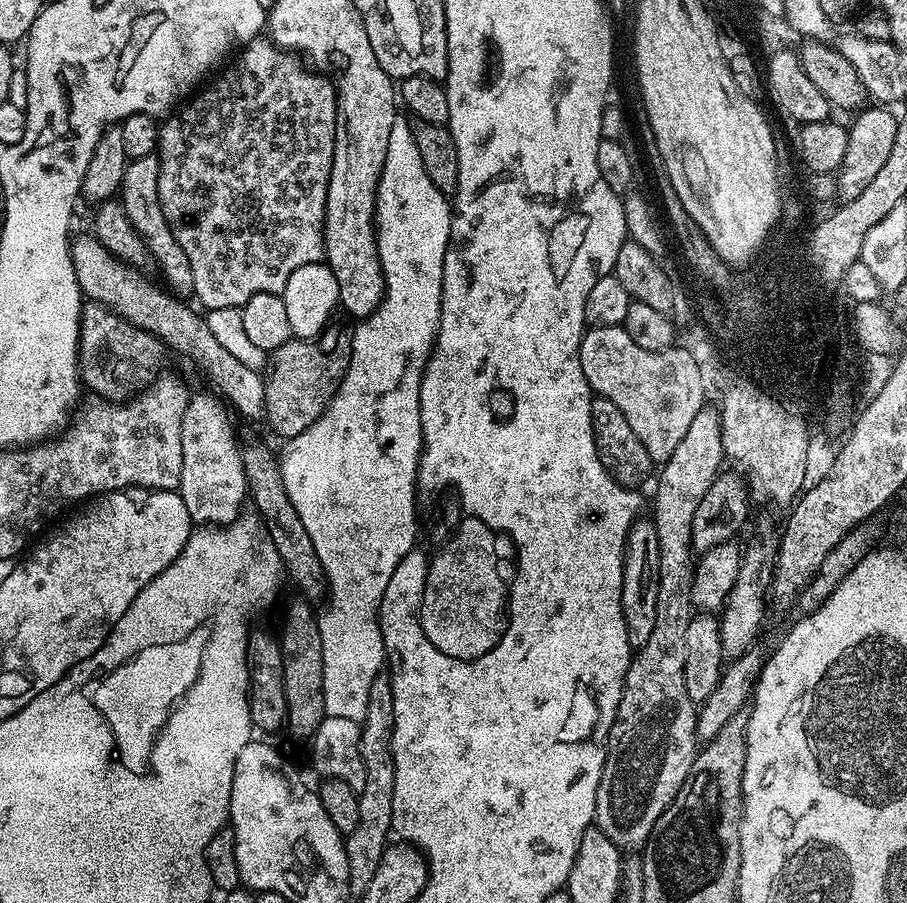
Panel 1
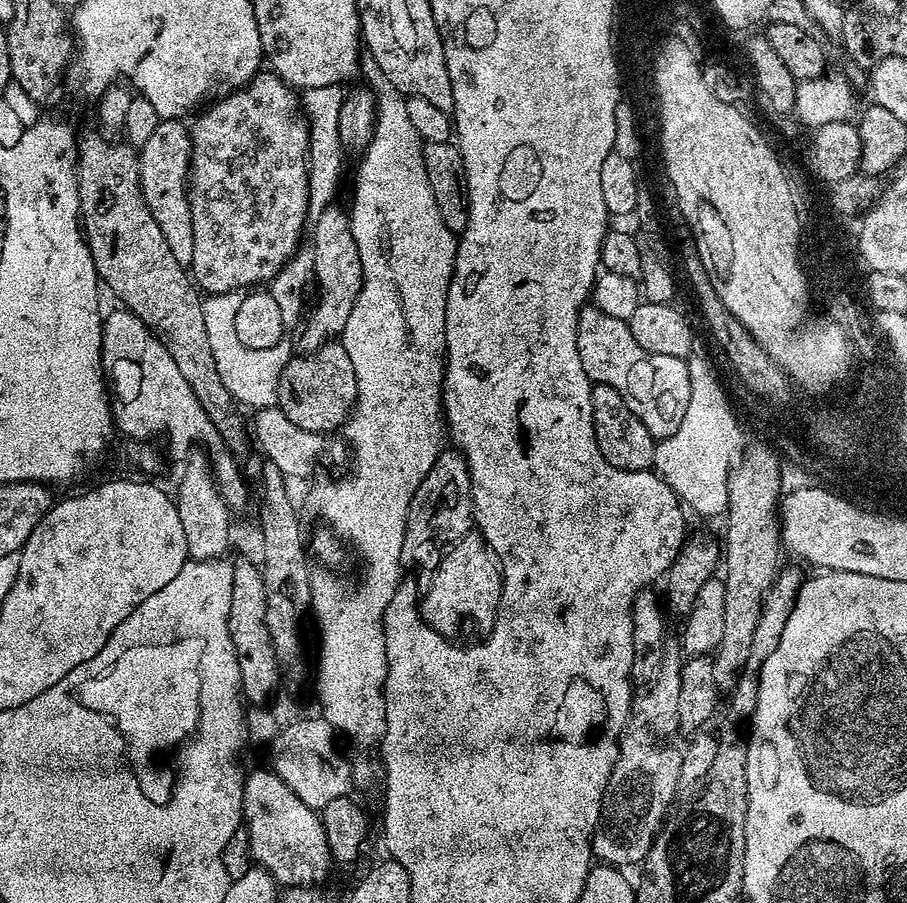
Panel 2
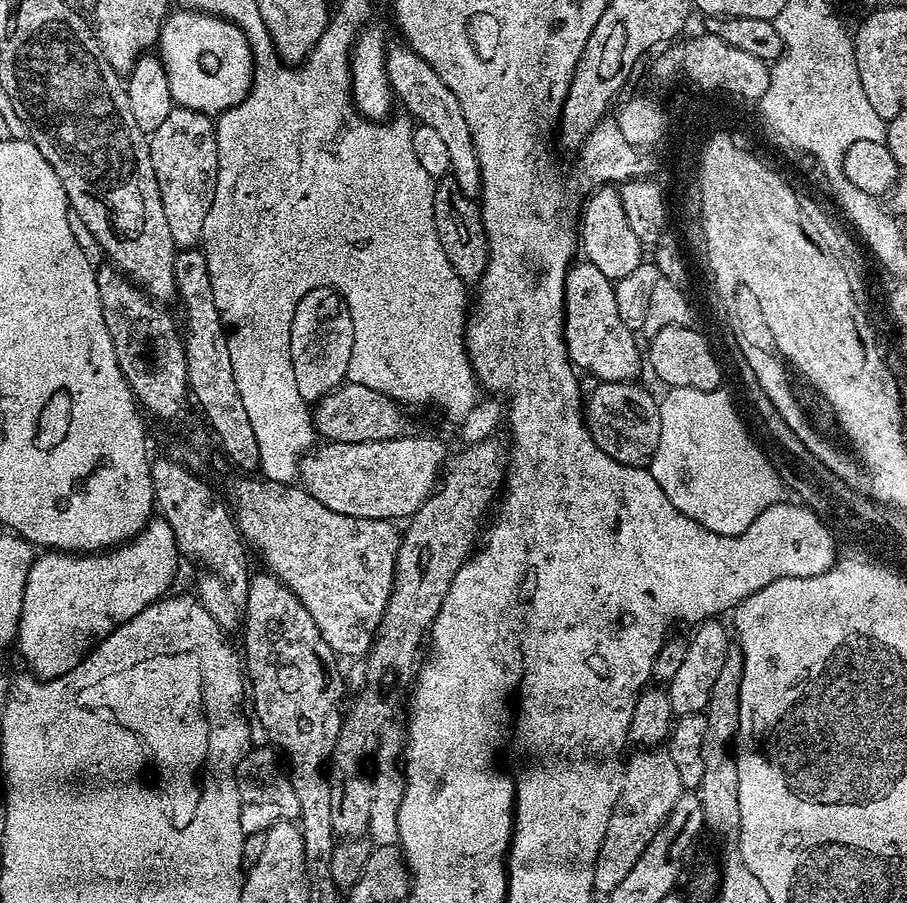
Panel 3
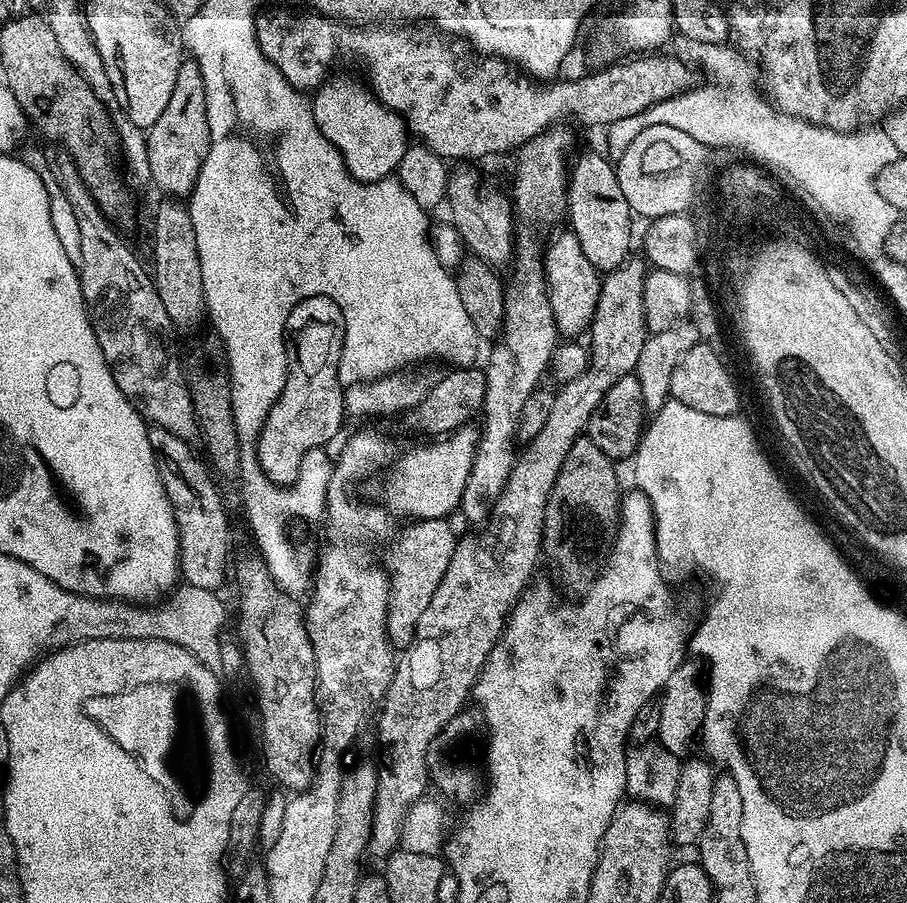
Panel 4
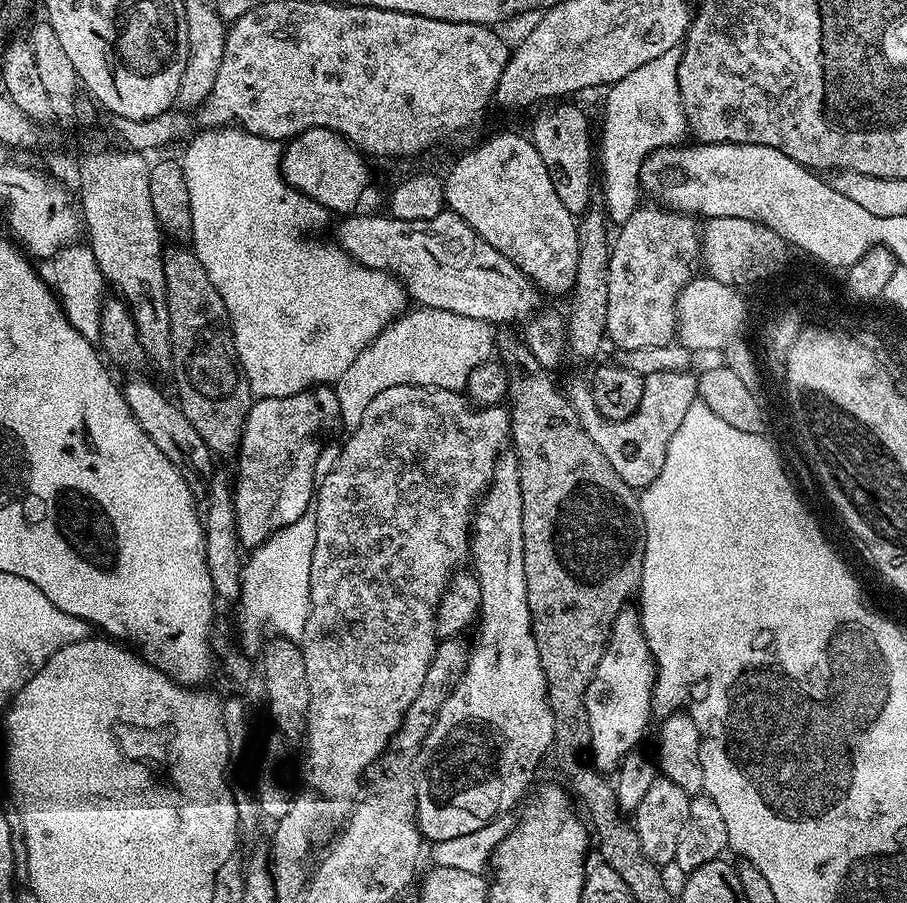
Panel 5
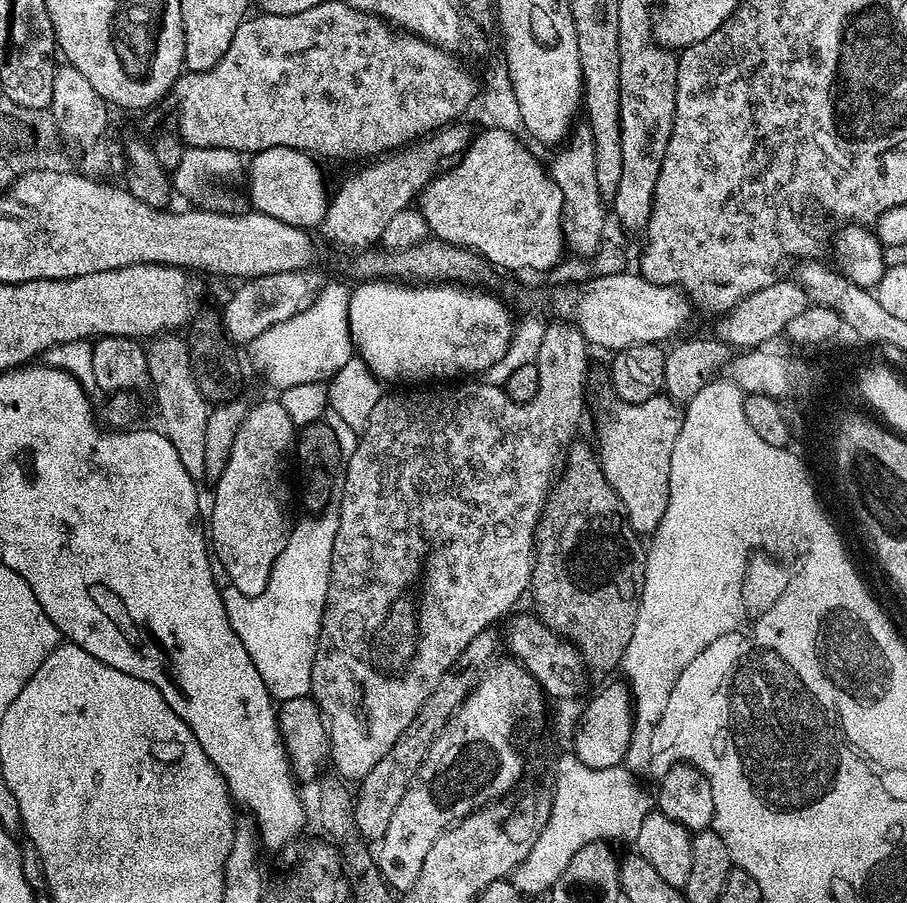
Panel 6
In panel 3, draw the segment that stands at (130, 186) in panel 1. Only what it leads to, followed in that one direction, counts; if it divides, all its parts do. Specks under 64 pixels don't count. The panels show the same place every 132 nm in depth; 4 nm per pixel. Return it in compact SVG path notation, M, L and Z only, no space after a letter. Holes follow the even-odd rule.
M173 107L172 112L166 114L166 122L151 132L148 149L154 162L154 174L158 178L158 190L162 194L162 210L166 210L166 222L170 226L170 238L174 238L177 249L195 248L201 243L202 222L206 222L206 214L214 202L218 178L218 142L213 117L205 112Z

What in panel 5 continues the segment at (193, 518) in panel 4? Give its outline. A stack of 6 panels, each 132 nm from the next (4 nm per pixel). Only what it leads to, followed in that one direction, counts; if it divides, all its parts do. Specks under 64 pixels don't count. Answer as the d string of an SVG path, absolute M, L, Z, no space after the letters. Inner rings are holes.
M148 380L123 381L122 391L126 398L126 406L130 406L130 414L134 414L138 426L142 426L150 442L154 442L154 446L158 446L158 450L162 450L162 454L170 458L170 462L178 470L178 474L182 474L189 487L196 490L199 489L200 480L201 484L211 480L214 453L208 449L206 442L202 442L198 430L190 426L190 421L187 420L186 414L182 414L179 403L171 399L168 401Z

